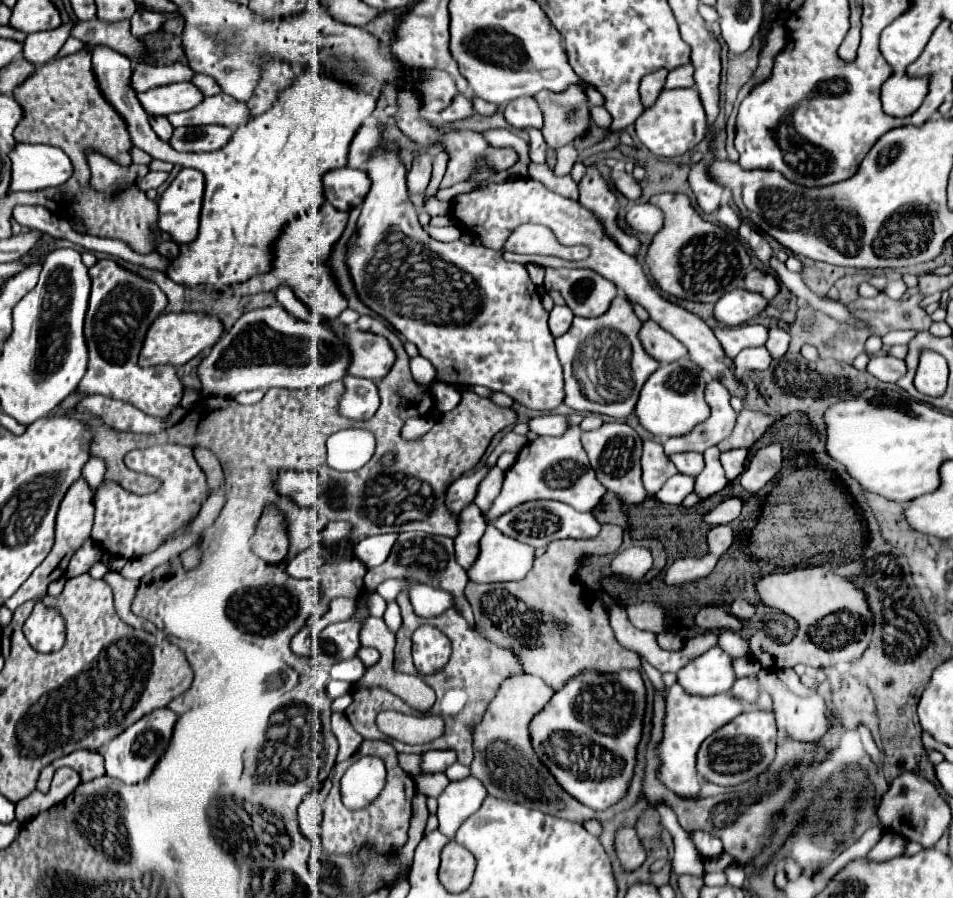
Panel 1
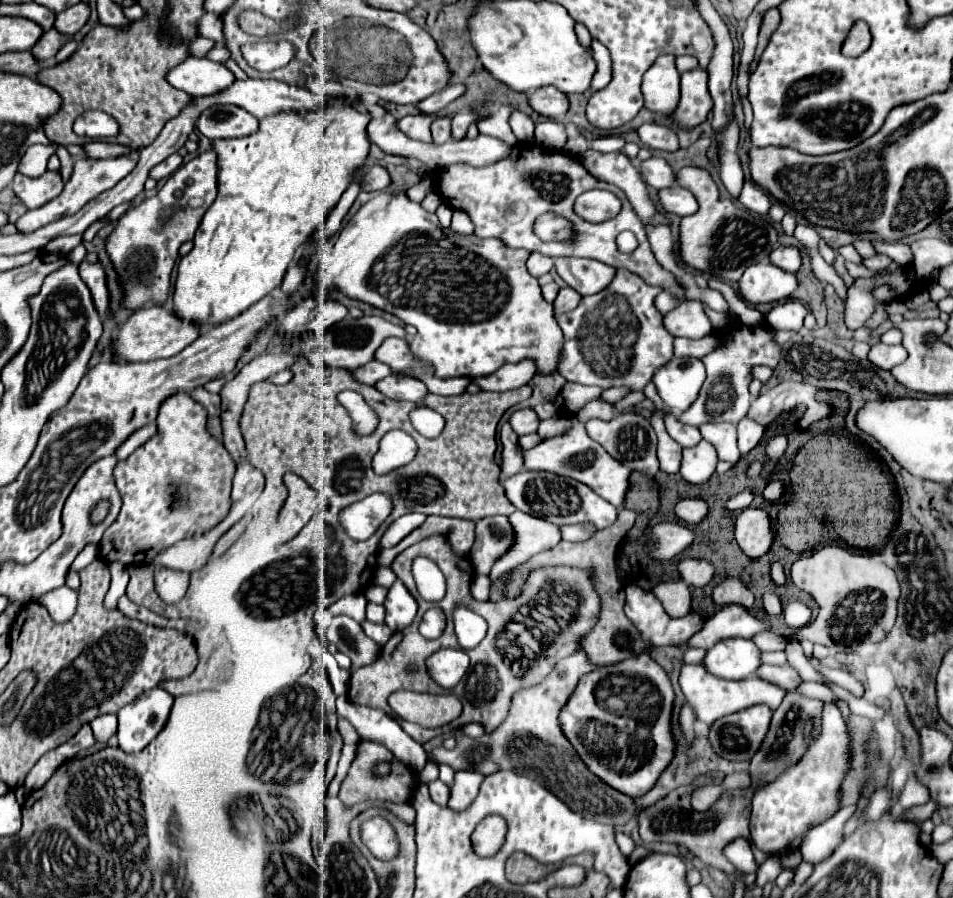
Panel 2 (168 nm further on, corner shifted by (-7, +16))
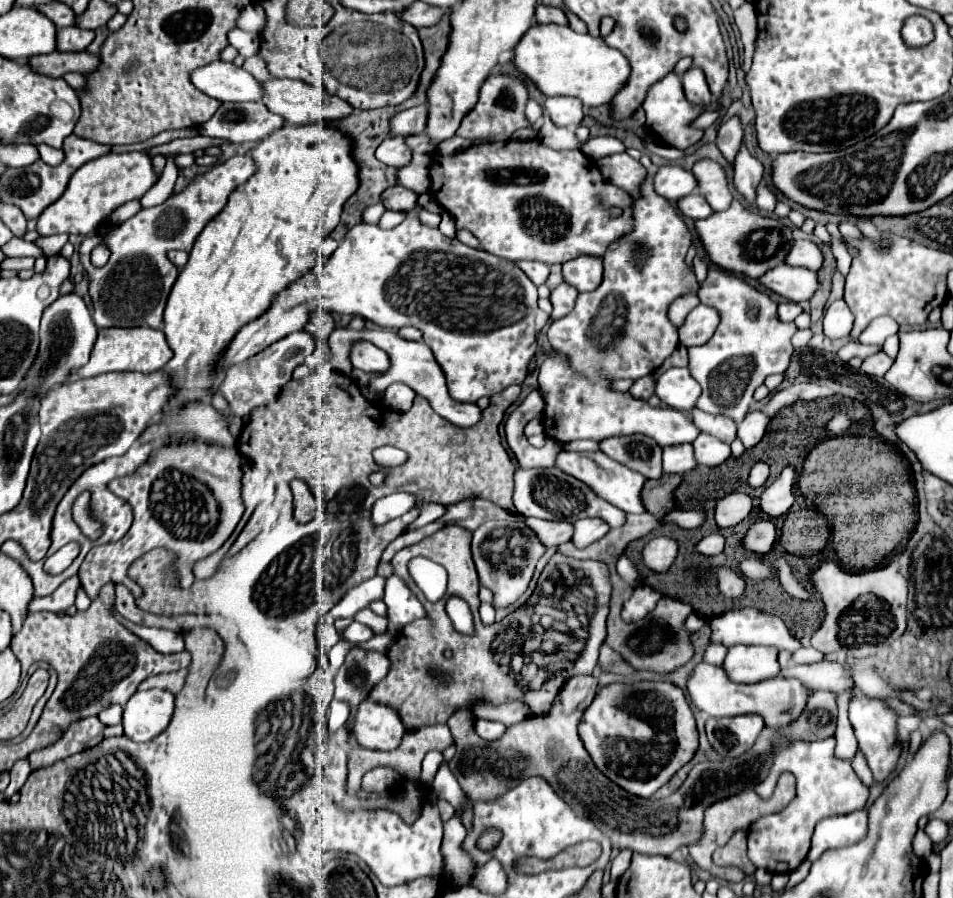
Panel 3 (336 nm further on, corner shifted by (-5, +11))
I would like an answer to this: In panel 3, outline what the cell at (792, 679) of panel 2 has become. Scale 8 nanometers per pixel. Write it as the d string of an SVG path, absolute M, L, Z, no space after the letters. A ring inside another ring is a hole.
M825 659L811 665L795 665L791 669L783 669L781 677L795 677L815 691L825 689L825 691L841 693L853 687L849 669L845 669L837 661L825 661Z

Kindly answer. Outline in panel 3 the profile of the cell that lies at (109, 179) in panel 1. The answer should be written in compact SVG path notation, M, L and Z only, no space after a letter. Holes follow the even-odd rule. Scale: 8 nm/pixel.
M129 151L129 153L111 153L107 157L93 159L85 163L69 181L65 193L49 205L37 219L37 231L41 235L57 235L57 233L75 233L75 235L91 235L97 223L105 221L117 207L141 199L159 179L159 173L153 167L151 155L145 151Z

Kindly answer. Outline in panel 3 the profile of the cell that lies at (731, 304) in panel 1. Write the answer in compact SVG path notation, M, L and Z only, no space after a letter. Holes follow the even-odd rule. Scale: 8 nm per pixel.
M779 265L767 271L761 277L761 283L773 293L783 295L795 303L809 301L819 287L817 271L809 271L805 267L791 267L791 265Z

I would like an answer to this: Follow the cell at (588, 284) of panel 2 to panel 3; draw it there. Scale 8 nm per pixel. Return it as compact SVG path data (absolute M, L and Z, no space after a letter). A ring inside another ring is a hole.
M575 257L563 263L563 277L567 283L577 287L579 293L593 291L599 287L603 277L603 259L601 257Z

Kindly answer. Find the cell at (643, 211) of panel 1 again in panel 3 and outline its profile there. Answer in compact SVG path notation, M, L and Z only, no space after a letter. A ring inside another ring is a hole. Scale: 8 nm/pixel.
M699 193L683 197L681 201L677 201L677 207L685 217L691 217L691 219L707 219L713 213L711 205Z

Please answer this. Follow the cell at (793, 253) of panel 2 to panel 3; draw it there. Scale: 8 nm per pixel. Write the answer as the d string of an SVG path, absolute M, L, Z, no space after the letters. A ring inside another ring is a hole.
M797 239L793 243L791 253L785 259L787 265L799 265L799 267L807 267L807 269L821 269L823 265L823 253L821 253L821 245L817 245L811 239Z

